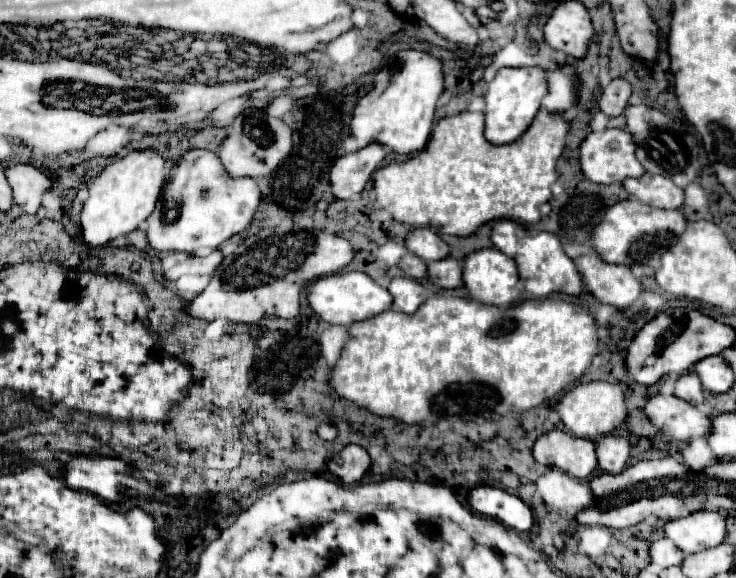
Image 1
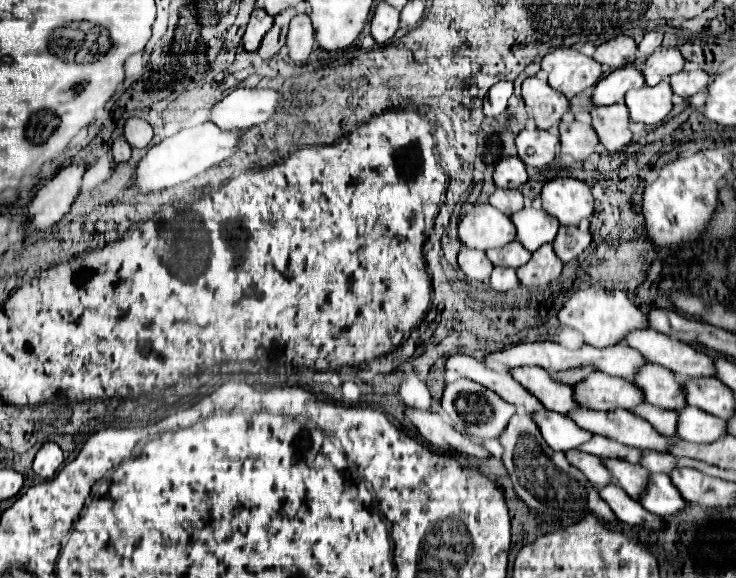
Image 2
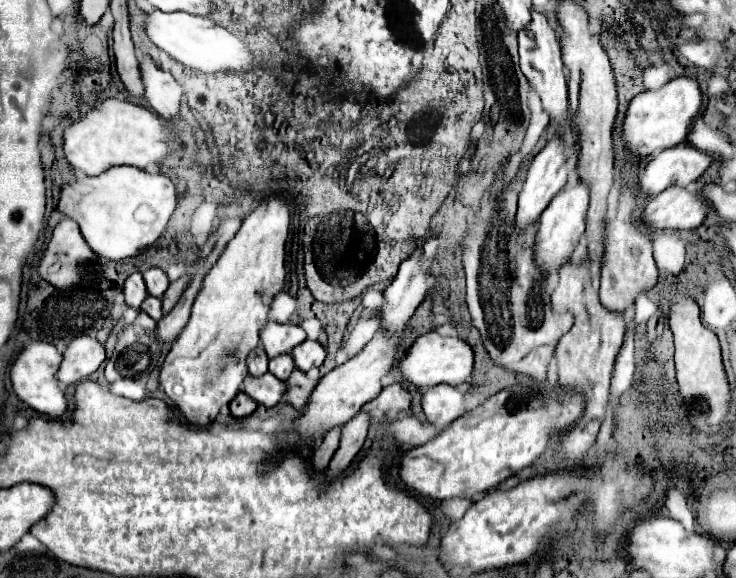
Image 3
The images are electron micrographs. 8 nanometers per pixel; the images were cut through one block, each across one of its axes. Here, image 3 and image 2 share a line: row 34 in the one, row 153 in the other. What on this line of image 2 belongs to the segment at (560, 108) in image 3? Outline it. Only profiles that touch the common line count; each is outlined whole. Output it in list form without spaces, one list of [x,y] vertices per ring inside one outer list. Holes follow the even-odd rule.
[[[530,117],[524,130],[516,136],[516,146],[518,146],[518,156],[520,160],[524,160],[524,164],[532,168],[544,168],[556,156],[558,136],[552,136],[550,132],[539,129],[534,118]]]

